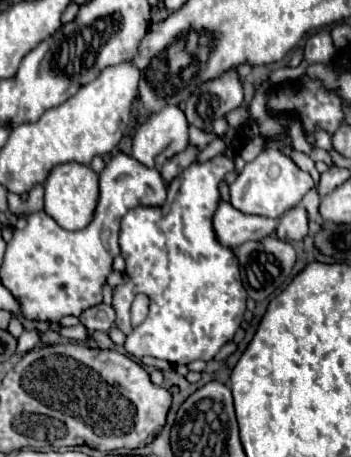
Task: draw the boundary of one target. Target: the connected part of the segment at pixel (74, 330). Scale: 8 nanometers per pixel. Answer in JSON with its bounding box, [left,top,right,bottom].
[59,325,91,343]

